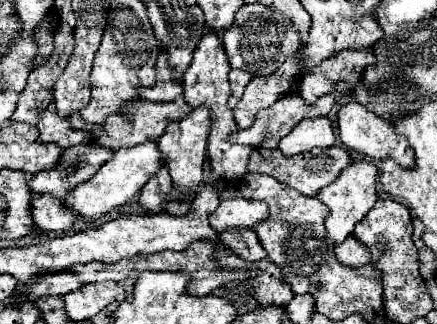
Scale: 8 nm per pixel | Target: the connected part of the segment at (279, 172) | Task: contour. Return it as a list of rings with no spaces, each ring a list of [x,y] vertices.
[[[325,147],[325,149],[313,149],[311,153],[301,153],[297,157],[285,157],[281,155],[279,149],[275,151],[269,151],[265,155],[265,149],[253,149],[251,151],[251,157],[249,157],[249,167],[247,171],[253,171],[253,173],[265,173],[265,175],[271,175],[275,177],[279,183],[285,183],[293,189],[297,189],[299,193],[303,195],[309,195],[309,197],[315,197],[319,193],[319,189],[323,189],[325,185],[333,183],[339,175],[341,169],[345,169],[347,165],[351,163],[351,157],[349,153],[343,149],[343,147]]]

